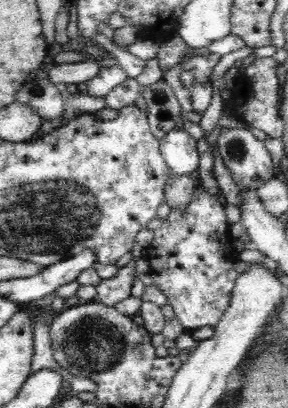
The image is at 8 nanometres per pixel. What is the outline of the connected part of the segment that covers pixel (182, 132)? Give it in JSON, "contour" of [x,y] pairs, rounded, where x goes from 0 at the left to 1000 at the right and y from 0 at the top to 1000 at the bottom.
{"contour":[[[601,314],[556,341],[556,368],[587,429],[677,426],[694,395],[677,343],[639,314]]]}

